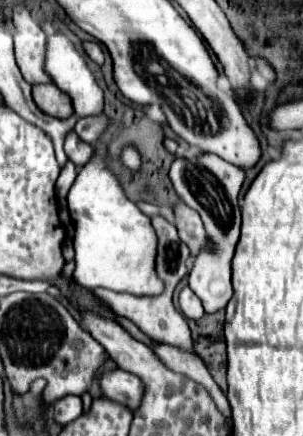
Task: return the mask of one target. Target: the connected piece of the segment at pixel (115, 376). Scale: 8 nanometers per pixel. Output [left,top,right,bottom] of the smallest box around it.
[101,369,143,413]

